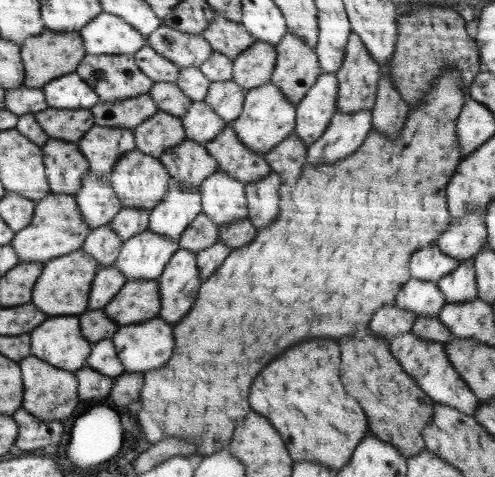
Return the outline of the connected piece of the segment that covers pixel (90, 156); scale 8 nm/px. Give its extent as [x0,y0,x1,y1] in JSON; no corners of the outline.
[78,123,136,180]

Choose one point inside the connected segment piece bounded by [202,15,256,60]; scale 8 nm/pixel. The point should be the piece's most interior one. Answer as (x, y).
(230, 38)

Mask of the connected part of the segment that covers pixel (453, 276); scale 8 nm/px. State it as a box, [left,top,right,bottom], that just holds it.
[436,258,477,304]

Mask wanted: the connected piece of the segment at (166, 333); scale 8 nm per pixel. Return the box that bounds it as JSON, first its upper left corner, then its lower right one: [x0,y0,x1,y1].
[111,316,174,374]

